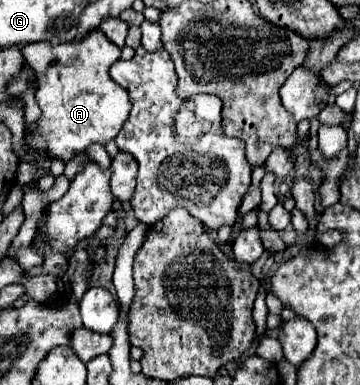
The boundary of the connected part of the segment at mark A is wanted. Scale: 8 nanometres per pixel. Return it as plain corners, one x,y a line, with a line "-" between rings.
100,28
88,32
78,42
58,46
26,44
22,54
38,76
36,102
42,110
42,118
38,120
40,128
34,134
28,134
34,148
44,150
52,158
70,160
94,142
106,144
116,138
132,104
126,92
108,74
110,66
120,58
120,50
100,32

